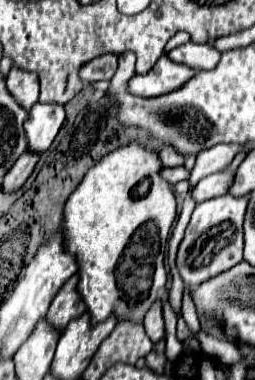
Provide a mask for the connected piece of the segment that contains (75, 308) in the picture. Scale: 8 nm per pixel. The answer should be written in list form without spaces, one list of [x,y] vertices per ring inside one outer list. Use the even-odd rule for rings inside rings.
[[[73,275],[61,289],[59,293],[55,295],[47,315],[45,315],[45,321],[57,329],[59,333],[67,327],[69,321],[81,317],[85,313],[85,303],[81,303],[81,297],[77,295],[77,275]]]

